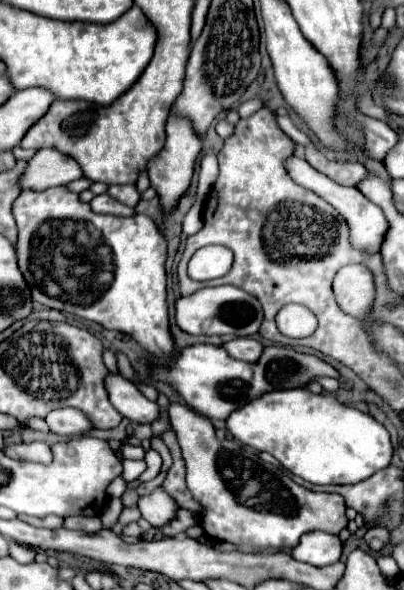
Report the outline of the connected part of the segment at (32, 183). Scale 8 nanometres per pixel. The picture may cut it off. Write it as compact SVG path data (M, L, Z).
M41 149L27 163L17 185L21 191L23 189L43 191L49 187L67 185L69 181L75 181L81 177L83 177L83 171L73 159L69 159L67 155L55 149Z

